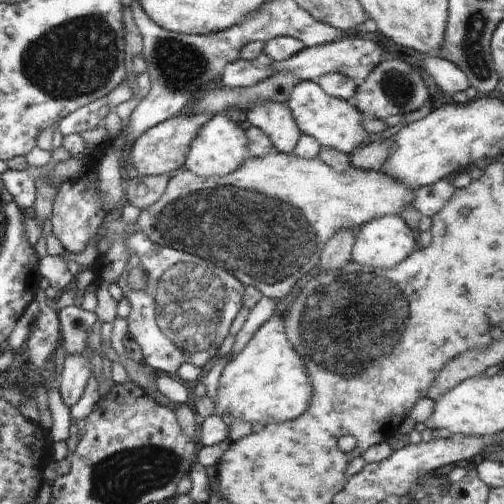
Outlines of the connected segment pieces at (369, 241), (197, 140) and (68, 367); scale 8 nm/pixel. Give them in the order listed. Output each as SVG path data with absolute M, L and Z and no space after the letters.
M386 215L367 222L355 231L352 249L354 263L379 269L393 269L405 261L418 248L419 230L412 230L402 216Z
M226 111L215 114L203 127L199 128L194 137L185 160L186 169L204 178L223 177L238 170L250 156L245 131L245 124L232 121Z
M86 350L79 355L66 355L62 375L58 378L62 400L71 408L80 400L92 374L92 360Z

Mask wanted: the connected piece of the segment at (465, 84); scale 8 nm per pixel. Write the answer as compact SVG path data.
M438 55L424 58L423 65L418 70L421 70L421 68L432 76L438 88L444 94L452 96L456 92L468 90L471 86L468 77L458 66L441 59Z

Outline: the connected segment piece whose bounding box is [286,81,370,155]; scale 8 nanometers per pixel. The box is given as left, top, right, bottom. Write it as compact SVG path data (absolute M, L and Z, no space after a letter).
M302 81L295 86L286 104L293 112L301 132L313 136L321 145L335 148L348 155L368 140L370 134L362 127L362 120L367 116L347 100L326 94L314 81Z

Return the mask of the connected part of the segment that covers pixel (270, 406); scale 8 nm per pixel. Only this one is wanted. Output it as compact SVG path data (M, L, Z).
M275 314L258 327L244 350L228 362L219 386L216 402L208 396L193 397L190 405L198 416L205 419L230 413L234 422L246 420L263 425L285 423L307 412L314 392L305 362L286 334L285 320Z

